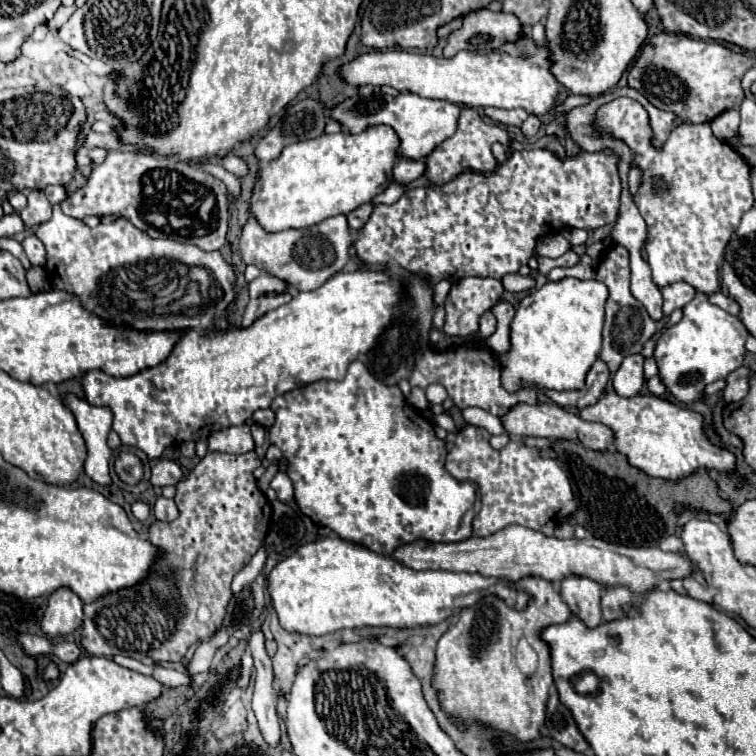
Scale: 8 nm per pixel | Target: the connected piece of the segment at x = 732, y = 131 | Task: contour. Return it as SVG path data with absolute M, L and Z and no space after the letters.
M729 109L711 121L713 133L723 141L737 135L737 127L739 127L739 113L735 109Z

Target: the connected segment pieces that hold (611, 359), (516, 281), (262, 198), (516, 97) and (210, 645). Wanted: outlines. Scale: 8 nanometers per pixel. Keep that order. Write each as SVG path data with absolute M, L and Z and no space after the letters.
M615 245L603 263L597 267L597 281L605 283L609 289L609 299L605 305L605 327L603 327L603 349L599 359L603 359L611 373L615 373L621 365L621 361L627 355L637 355L643 351L643 345L659 333L667 321L655 321L643 311L643 305L631 295L629 291L629 251L623 245Z
M513 273L513 275L505 275L503 277L503 287L507 291L513 291L513 293L521 293L521 291L529 291L537 285L537 281L533 277L521 277L519 273Z
M373 125L355 135L335 133L293 143L283 149L279 159L261 167L251 195L251 213L271 233L311 227L339 213L347 215L391 183L397 157L399 135L387 125Z
M527 33L517 41L505 43L503 47L487 53L461 51L451 59L437 59L423 53L407 51L369 51L359 55L351 63L341 67L341 77L349 85L391 85L397 91L417 93L427 99L445 99L465 107L501 107L515 109L523 107L527 113L545 115L555 105L559 95L559 81L551 75L551 51L547 41L537 45Z
M205 641L205 643L199 643L195 655L193 655L193 661L189 663L189 671L191 675L197 675L201 671L209 671L209 665L213 661L213 655L215 651L219 649L219 645L215 645L215 641Z

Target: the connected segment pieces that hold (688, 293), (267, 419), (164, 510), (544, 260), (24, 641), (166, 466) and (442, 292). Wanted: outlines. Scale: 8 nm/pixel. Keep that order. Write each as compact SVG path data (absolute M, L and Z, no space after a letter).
M683 281L663 287L661 293L663 293L663 313L665 315L671 315L673 309L685 307L695 297L695 289Z
M259 409L259 411L255 411L253 413L253 417L251 417L255 423L259 423L259 425L263 425L263 427L271 427L271 423L275 421L275 413L271 411L271 409Z
M159 497L159 499L155 501L153 511L155 511L155 517L157 517L159 521L173 521L173 519L179 515L175 501L173 501L173 499L165 499L165 497Z
M537 257L539 261L539 275L547 275L553 267L563 267L567 265L565 257L559 257L559 259L549 259L549 257Z
M17 633L19 635L19 641L25 649L25 653L29 655L43 655L43 653L49 653L51 651L51 641L45 639L45 637L39 637L39 635L29 635L29 633Z
M159 459L153 467L151 467L151 485L177 485L177 481L183 477L181 469L177 467L177 463L169 461L169 459Z
M444 279L433 286L435 306L444 304L445 299L451 289L451 283Z

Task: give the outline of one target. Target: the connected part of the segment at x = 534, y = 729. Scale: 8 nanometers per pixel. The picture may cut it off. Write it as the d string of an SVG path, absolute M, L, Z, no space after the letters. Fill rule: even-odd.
M525 577L515 585L533 595L529 607L515 611L501 599L489 595L477 605L463 609L459 619L439 639L431 685L437 691L441 709L457 729L463 731L471 723L483 723L515 741L531 743L541 735L549 687L553 685L549 645L541 639L541 631L549 625L569 621L571 611L563 603L557 587L545 579ZM519 639L527 639L539 655L537 671L531 677L525 677L515 663Z

